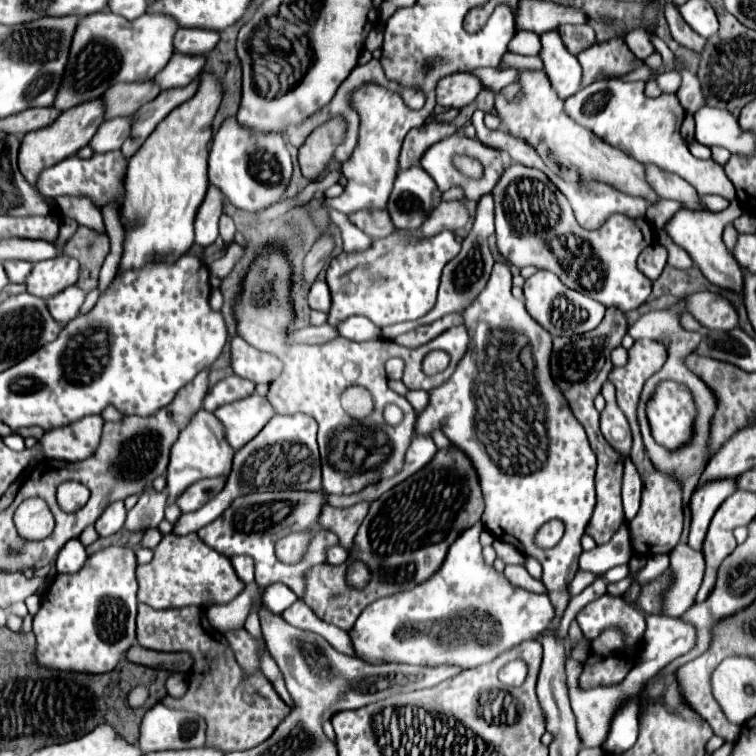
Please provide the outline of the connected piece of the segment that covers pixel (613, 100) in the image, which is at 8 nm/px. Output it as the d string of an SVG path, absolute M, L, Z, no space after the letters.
M594 82L582 88L580 94L570 96L564 106L566 114L584 128L598 134L610 146L622 150L642 164L658 164L666 172L682 176L696 188L698 194L718 194L731 201L736 190L724 174L724 168L714 160L698 160L690 154L686 142L678 136L678 128L684 120L684 108L674 94L662 94L658 98L644 96L642 82Z

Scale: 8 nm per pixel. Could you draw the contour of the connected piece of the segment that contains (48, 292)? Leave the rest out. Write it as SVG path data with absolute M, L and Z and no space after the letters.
M60 254L56 258L34 264L30 276L26 278L26 286L30 294L48 300L54 294L62 292L64 288L76 284L78 274L80 274L78 260Z

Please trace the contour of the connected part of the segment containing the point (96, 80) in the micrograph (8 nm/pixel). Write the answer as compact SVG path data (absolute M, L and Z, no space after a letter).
M106 10L80 18L70 48L70 64L54 106L68 110L102 96L118 82L152 80L174 56L174 34L178 28L178 22L168 14L142 14L130 22Z

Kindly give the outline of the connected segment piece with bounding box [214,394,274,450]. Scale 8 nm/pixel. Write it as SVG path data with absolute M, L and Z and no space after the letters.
M248 396L236 402L230 402L214 412L224 426L224 436L234 450L240 450L250 442L274 416L274 410L262 396Z

